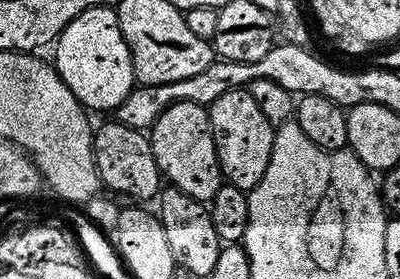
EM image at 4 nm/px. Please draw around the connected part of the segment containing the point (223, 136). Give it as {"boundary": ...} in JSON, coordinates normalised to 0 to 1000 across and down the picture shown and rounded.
{"boundary":[[[618,315],[565,326],[565,341],[545,341],[545,355],[535,355],[535,369],[518,380],[518,398],[558,645],[585,670],[625,685],[655,642],[655,627],[665,627],[690,462],[680,437],[665,427],[665,412],[655,412],[645,369],[635,369]]]}

